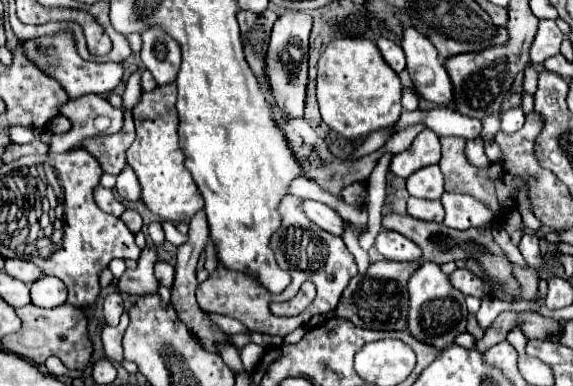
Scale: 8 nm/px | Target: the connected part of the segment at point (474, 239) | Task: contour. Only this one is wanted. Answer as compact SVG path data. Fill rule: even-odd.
M388 214L382 220L382 228L388 230L396 230L402 236L410 238L412 242L416 242L420 246L420 250L424 252L424 260L432 260L436 264L446 264L450 260L458 262L462 258L472 258L474 262L478 262L478 266L482 268L484 276L490 276L494 282L504 284L502 286L502 294L504 294L504 302L516 302L522 300L522 288L516 282L514 274L512 274L512 262L508 260L508 256L504 254L504 250L494 242L492 234L488 228L468 228L468 230L454 230L448 228L444 224L436 224L436 222L424 222L424 220L416 220L412 216L398 216L398 214Z

